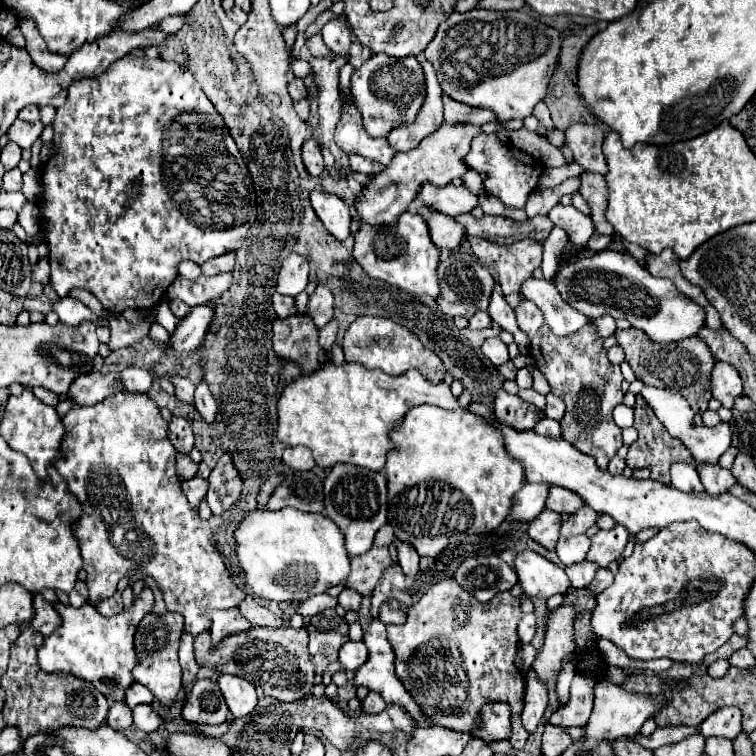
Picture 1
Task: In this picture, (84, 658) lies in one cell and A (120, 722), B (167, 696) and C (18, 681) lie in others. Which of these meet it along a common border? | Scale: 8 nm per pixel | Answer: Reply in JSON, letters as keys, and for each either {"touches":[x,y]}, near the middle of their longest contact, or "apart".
{"A":{"touches":[117,701]},"B":{"touches":[134,647]},"C":{"touches":[69,673]}}

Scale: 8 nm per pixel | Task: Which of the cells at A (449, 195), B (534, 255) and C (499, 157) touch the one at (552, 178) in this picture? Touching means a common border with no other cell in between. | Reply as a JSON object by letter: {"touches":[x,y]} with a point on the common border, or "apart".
{"A":"apart","B":"apart","C":{"touches":[539,176]}}

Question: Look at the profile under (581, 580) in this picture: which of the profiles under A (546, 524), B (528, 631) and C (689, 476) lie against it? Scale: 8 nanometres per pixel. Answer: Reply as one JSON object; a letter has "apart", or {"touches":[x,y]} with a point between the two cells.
{"A":"apart","B":"apart","C":"apart"}

